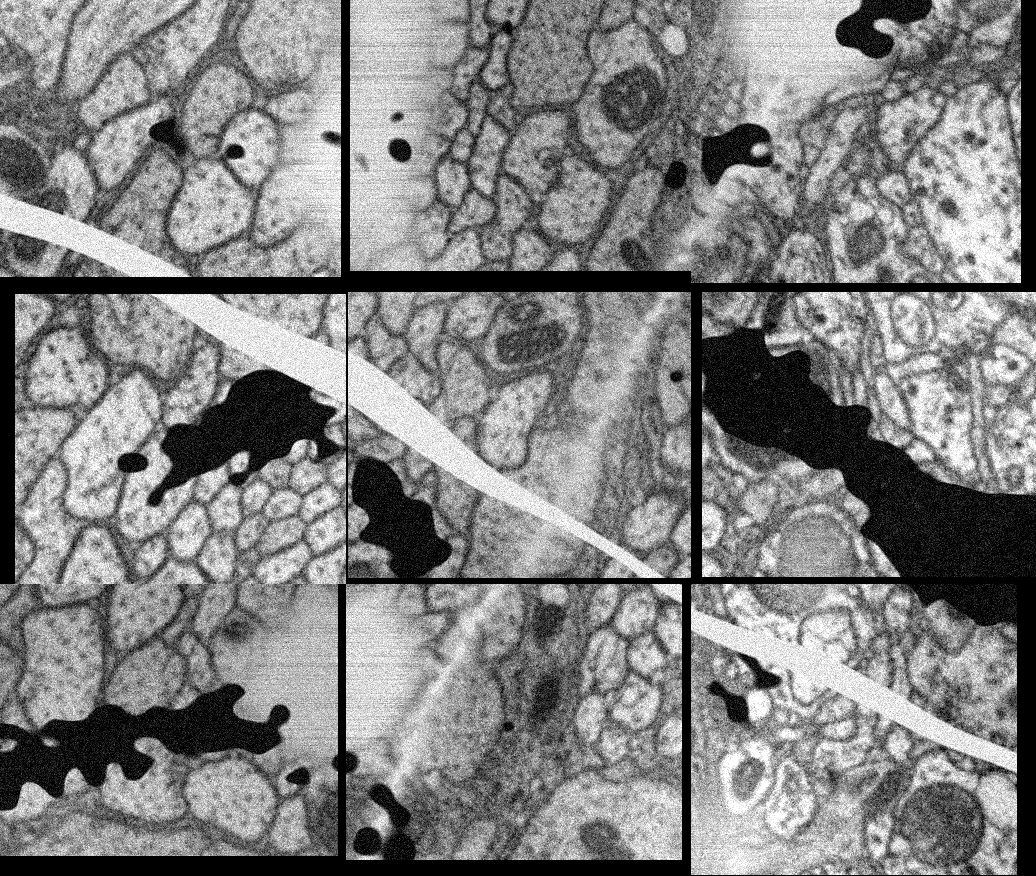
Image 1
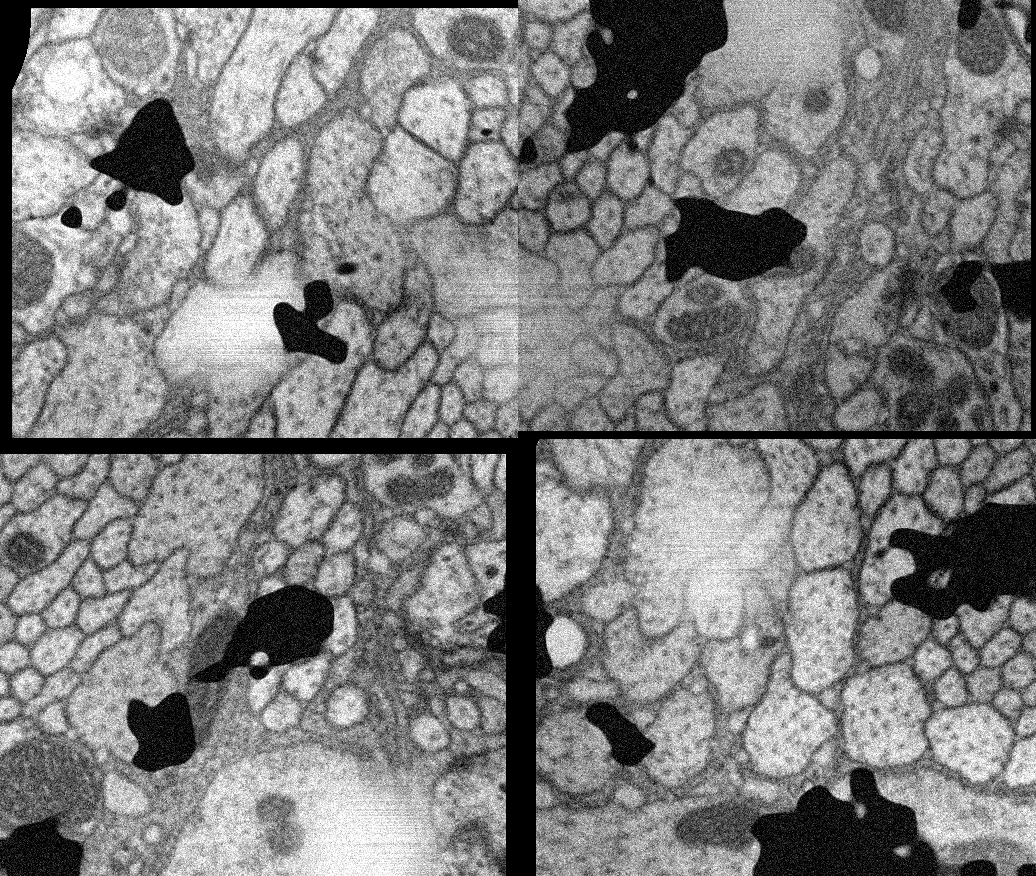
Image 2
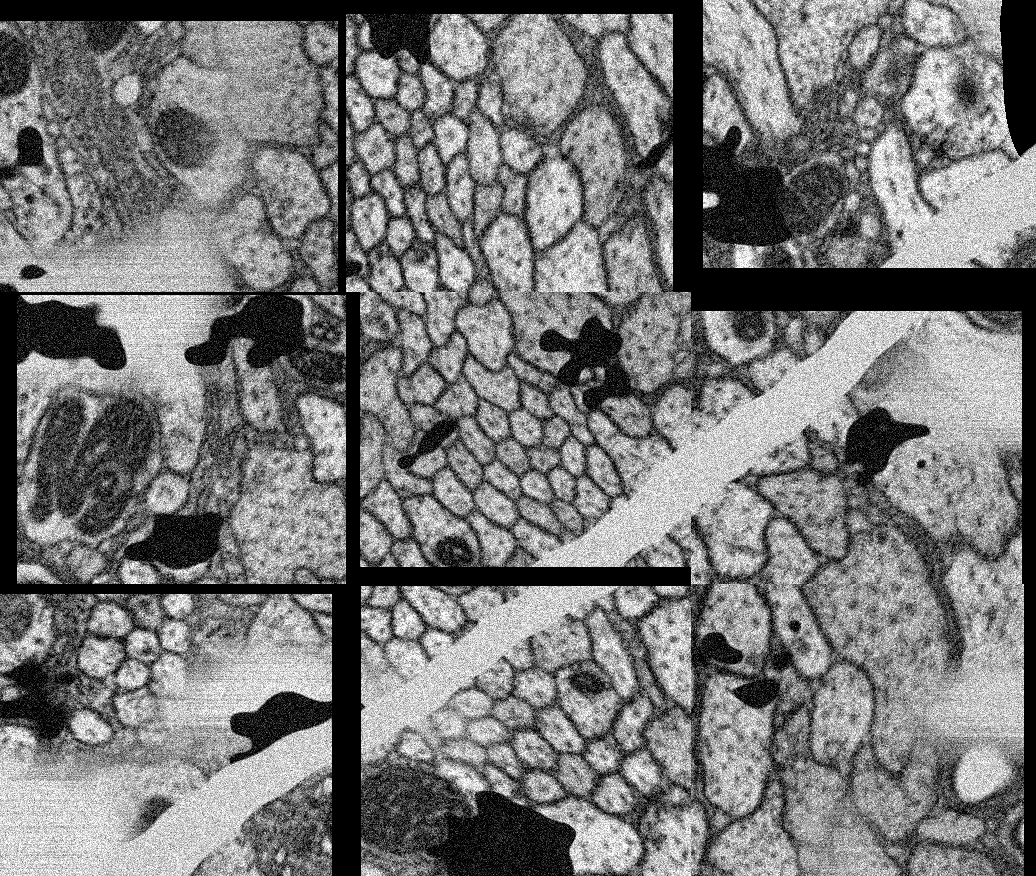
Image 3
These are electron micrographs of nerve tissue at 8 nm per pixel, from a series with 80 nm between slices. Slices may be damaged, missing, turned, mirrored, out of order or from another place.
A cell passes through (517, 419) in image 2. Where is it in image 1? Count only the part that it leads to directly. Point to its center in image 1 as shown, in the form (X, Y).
(307, 475)

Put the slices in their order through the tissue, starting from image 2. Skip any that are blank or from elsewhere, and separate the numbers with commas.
2, 3, 1

